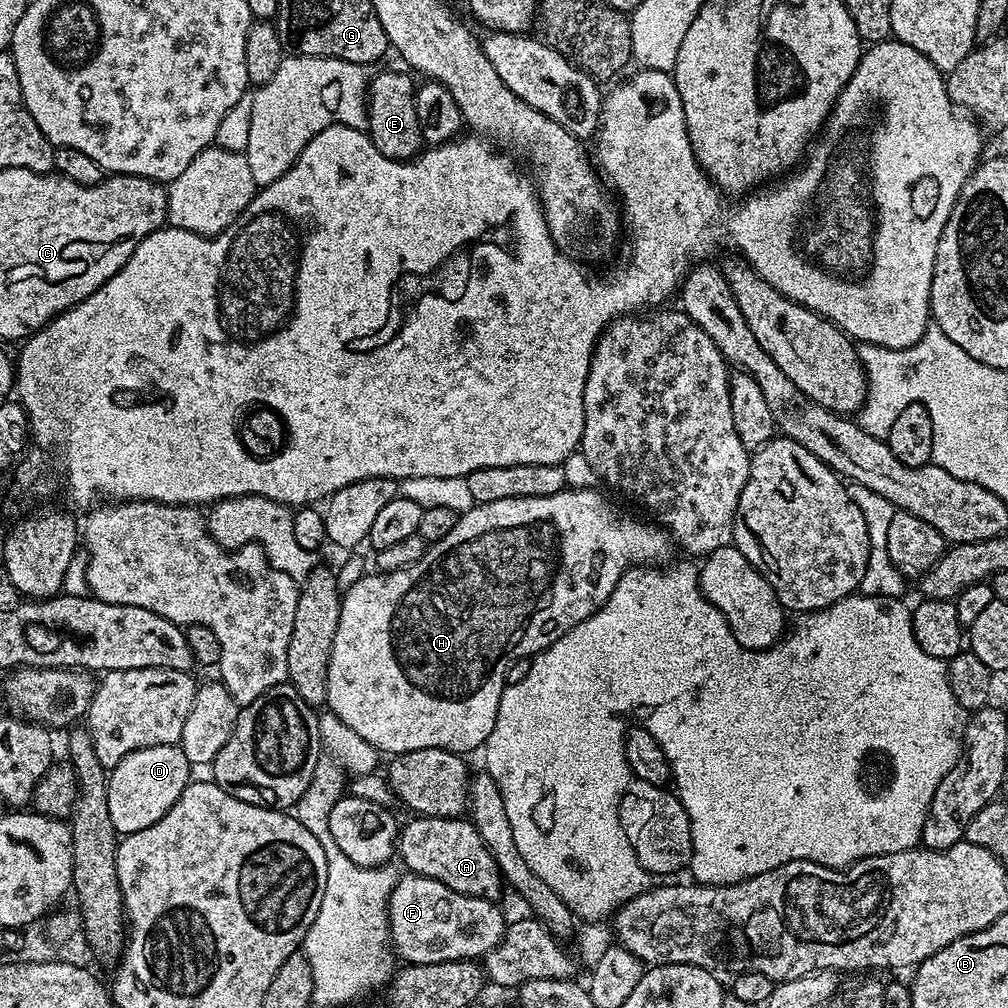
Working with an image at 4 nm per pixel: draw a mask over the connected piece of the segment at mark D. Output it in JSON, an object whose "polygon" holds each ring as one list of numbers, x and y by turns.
{"polygon":[[180,745,143,747,142,750,132,751,126,758,122,758,111,769,107,786,110,820,116,832,125,836,158,822,192,782,191,772,194,772,193,765]]}

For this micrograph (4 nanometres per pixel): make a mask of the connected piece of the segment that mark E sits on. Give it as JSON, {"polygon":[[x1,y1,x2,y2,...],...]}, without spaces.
{"polygon":[[407,71,404,72,380,72,374,76,368,94,366,131,374,146,378,146,386,158,412,162,420,155,425,143,416,109,417,85,412,84,413,77]]}

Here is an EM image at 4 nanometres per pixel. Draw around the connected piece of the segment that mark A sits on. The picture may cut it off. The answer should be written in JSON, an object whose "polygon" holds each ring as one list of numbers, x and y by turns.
{"polygon":[[413,815,408,825,398,832,398,856,404,859,409,873,434,878,450,890,483,900,499,901,502,875,498,862,482,842,482,834,473,826,471,819,454,817,430,817]]}

